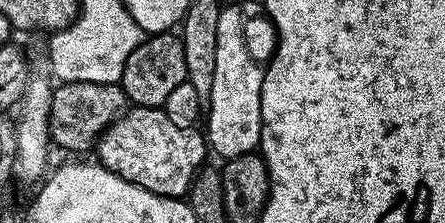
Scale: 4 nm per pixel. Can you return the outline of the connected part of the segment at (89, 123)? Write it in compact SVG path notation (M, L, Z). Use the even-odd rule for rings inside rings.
M64 83L53 88L50 113L50 142L66 151L86 151L97 144L110 124L127 110L128 100L117 83Z

